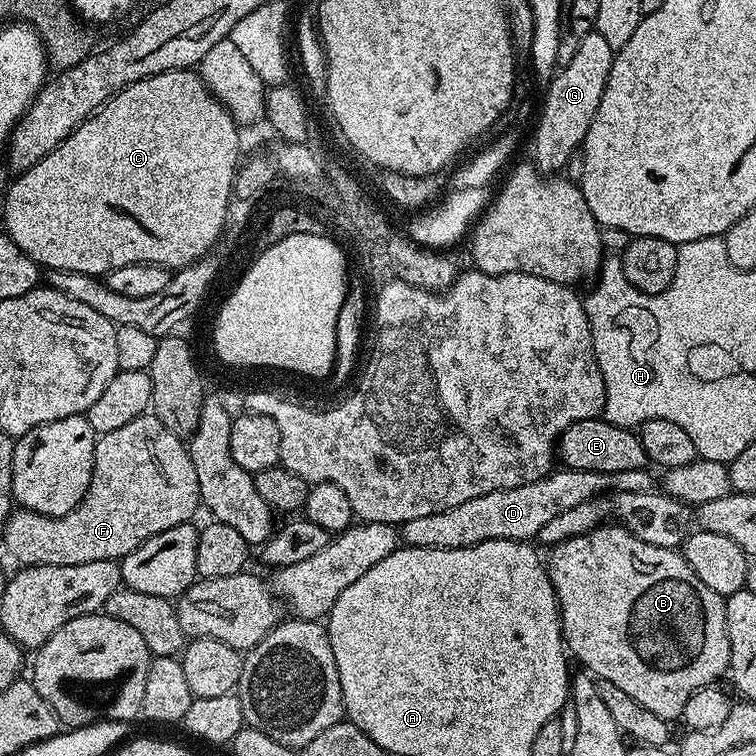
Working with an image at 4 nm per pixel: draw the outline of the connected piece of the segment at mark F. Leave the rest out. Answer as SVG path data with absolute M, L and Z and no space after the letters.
M145 414L134 418L134 422L126 422L126 426L121 426L119 430L110 430L109 432L103 433L97 439L96 449L94 450L94 470L90 478L90 486L86 490L82 502L78 502L78 506L74 506L74 510L70 510L70 514L66 514L65 516L43 516L37 512L16 510L8 517L6 526L2 530L2 536L4 536L4 544L8 547L9 554L17 560L17 565L20 566L31 566L33 564L82 566L83 564L102 562L103 560L119 562L124 557L129 556L135 548L142 546L142 542L154 538L154 534L162 534L162 530L170 530L170 526L189 523L193 519L192 515L195 514L196 507L199 509L201 504L200 491L198 490L198 474L194 474L194 462L190 462L187 443L181 437L167 429L156 415Z

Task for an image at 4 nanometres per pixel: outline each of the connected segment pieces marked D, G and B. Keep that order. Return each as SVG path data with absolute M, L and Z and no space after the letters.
M648 468L638 470L622 470L621 472L591 472L590 470L553 470L538 482L530 482L526 486L514 486L510 490L494 490L490 494L482 494L482 498L470 498L470 502L462 502L462 506L449 508L447 512L425 514L422 518L410 518L410 522L399 525L398 536L409 548L469 548L487 540L523 540L531 541L539 537L542 526L550 522L562 510L570 510L570 506L578 506L578 502L599 497L601 494L617 492L650 492L657 487L658 480L651 476Z
M595 30L586 34L582 42L578 42L578 50L574 50L574 58L566 62L549 81L544 93L544 109L539 109L535 121L536 137L532 140L532 156L537 168L544 174L556 174L559 168L568 164L572 155L581 151L586 130L590 130L590 122L594 122L594 114L598 110L598 102L602 102L602 90L606 90L606 78L610 78L610 66L614 50L602 34Z
M605 522L599 528L590 530L586 534L575 536L566 542L555 545L554 552L556 552L556 569L553 567L550 575L556 591L556 600L560 603L560 630L564 634L564 643L571 659L575 663L577 660L580 666L587 669L591 675L618 686L618 690L630 694L630 698L634 698L634 702L642 702L642 706L646 706L646 710L654 710L654 714L672 722L675 721L675 716L676 719L683 717L686 702L695 691L708 685L715 685L719 681L719 676L723 672L725 675L729 671L730 638L726 630L725 597L710 590L710 586L706 586L706 582L702 582L702 578L698 578L698 574L694 574L692 567L687 564L677 549L650 546L650 542L642 542L642 538L621 528L619 523Z

